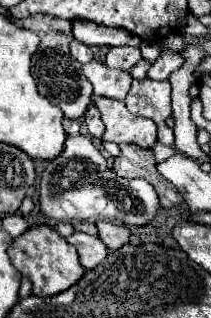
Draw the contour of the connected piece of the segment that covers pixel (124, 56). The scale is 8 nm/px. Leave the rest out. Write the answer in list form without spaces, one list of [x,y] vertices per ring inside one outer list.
[[[116,46],[110,48],[110,52],[106,54],[106,66],[110,68],[118,68],[118,70],[130,70],[136,62],[140,62],[140,48],[134,46]]]

